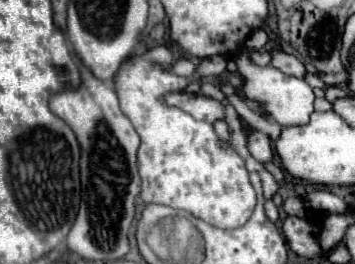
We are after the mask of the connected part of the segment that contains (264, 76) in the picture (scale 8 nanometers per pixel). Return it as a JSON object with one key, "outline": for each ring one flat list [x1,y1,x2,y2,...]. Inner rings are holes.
{"outline":[[240,51,236,57,234,57,236,65,238,65,238,73,246,79,246,85,244,85,244,93,254,99,256,103,260,103,266,113,276,119,282,127,290,127,290,125,306,125,310,121,310,115,314,113,314,91,312,87,304,81,304,79,298,79,298,77,292,77,292,75,284,75,282,71,278,71,276,67,258,67,256,63,252,63,248,59,248,53,246,51]]}

